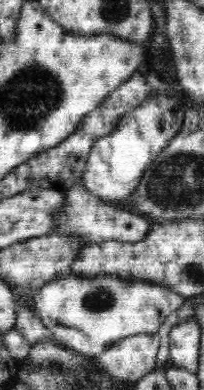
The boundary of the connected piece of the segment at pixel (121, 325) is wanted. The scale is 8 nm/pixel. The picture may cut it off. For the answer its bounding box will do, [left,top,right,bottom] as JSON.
[32,275,185,357]

